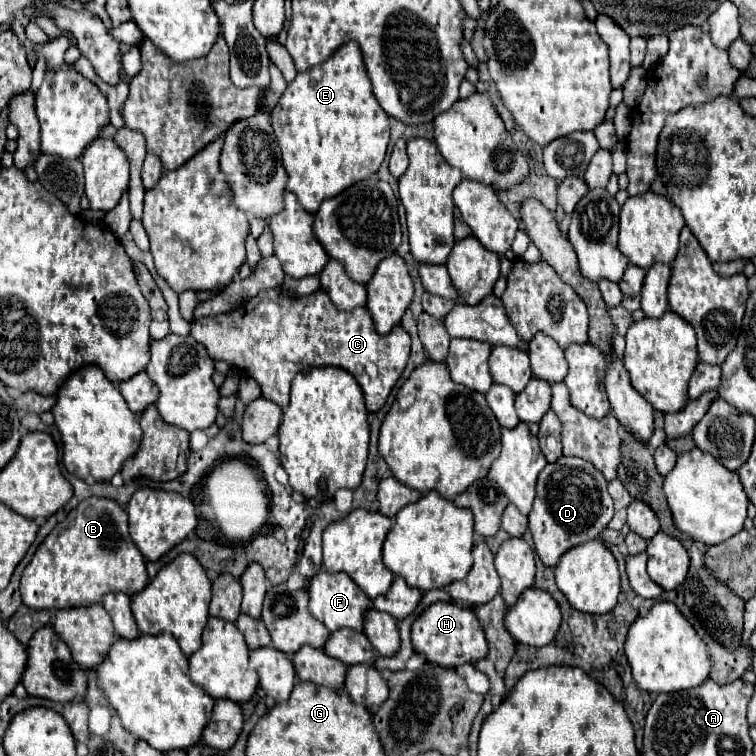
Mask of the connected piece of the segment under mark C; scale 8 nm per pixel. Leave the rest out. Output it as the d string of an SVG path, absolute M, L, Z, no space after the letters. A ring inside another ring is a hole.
M280 288L262 290L240 310L194 320L192 336L206 346L212 360L224 360L252 376L260 384L262 396L276 402L280 408L288 406L290 384L298 372L336 366L358 380L366 396L368 412L378 412L400 380L410 356L410 336L402 326L380 336L366 308L342 312L322 290L302 298L288 296ZM368 364L376 366L376 374L368 374Z

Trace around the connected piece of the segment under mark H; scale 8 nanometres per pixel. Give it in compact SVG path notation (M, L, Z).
M436 602L426 608L412 626L412 642L418 654L424 654L428 662L444 668L456 668L462 664L472 664L488 656L486 634L472 608L464 608L454 602Z

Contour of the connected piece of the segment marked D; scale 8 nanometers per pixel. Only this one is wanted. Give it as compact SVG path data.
M562 456L554 464L546 464L538 476L534 506L528 514L536 552L546 566L554 568L564 552L598 538L608 526L614 516L614 504L606 486L604 476L586 460Z

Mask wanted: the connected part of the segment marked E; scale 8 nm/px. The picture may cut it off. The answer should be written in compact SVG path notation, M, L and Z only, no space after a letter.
M348 42L338 48L326 62L300 72L296 80L288 84L280 102L272 110L272 126L282 150L282 164L288 172L286 190L294 192L300 204L312 214L320 208L322 200L338 196L344 188L378 172L380 164L386 158L390 122L388 114L380 108L378 100L372 94L372 84L364 68L360 46L356 42Z

